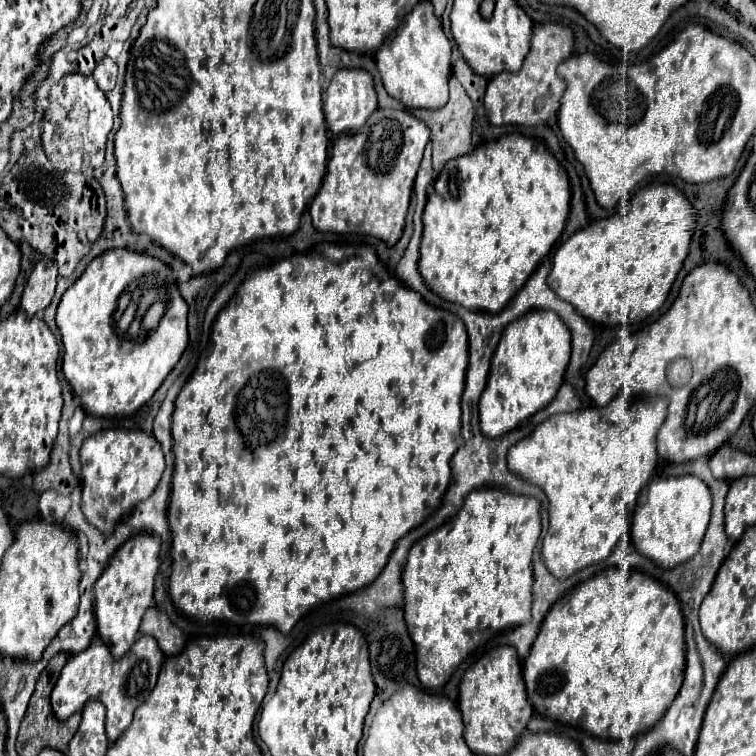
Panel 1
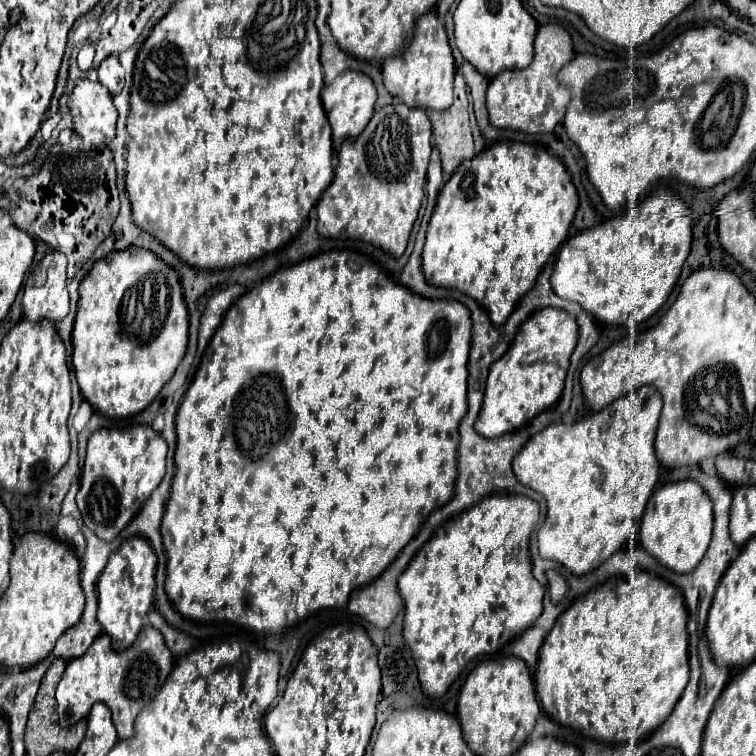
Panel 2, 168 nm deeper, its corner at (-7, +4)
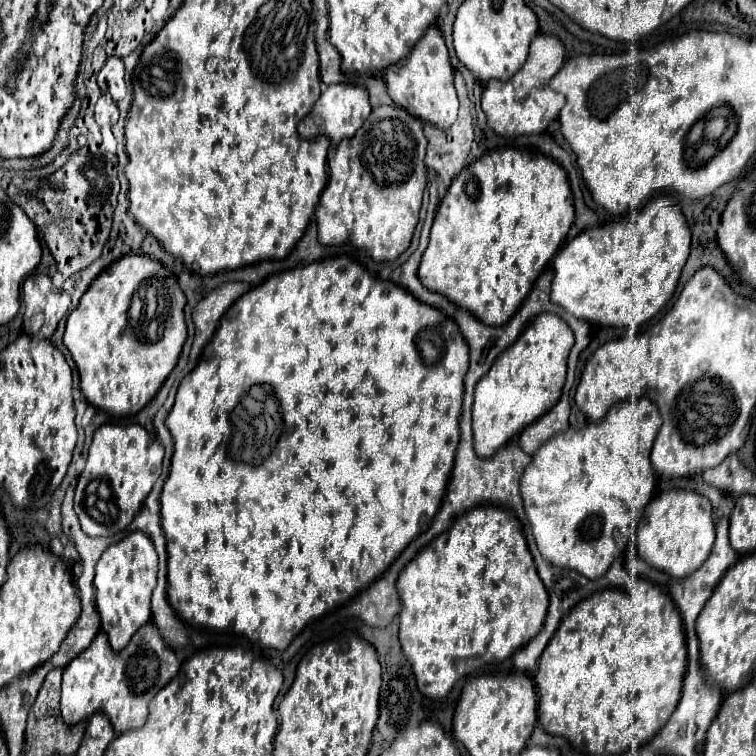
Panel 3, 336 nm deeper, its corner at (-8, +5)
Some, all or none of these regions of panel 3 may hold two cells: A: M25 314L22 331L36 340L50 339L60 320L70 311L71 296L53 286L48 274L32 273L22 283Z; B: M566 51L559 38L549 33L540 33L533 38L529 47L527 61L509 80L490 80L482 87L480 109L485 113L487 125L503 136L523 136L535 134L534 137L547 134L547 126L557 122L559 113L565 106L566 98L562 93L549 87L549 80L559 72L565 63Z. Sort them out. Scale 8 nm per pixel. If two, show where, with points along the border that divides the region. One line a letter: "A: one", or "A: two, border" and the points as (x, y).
A: one
B: one

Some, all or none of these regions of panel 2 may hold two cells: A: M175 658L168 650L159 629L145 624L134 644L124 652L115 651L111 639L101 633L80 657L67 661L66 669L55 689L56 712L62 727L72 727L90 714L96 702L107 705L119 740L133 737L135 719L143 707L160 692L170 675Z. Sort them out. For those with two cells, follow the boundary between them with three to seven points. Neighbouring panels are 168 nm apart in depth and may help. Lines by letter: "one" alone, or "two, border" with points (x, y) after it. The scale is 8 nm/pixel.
A: one

